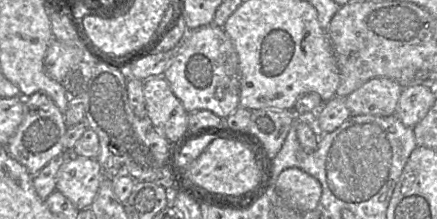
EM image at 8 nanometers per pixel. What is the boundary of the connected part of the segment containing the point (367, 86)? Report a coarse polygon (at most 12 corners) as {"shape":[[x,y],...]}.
{"shape":[[373,78],[345,98],[351,116],[392,116],[403,87]]}

